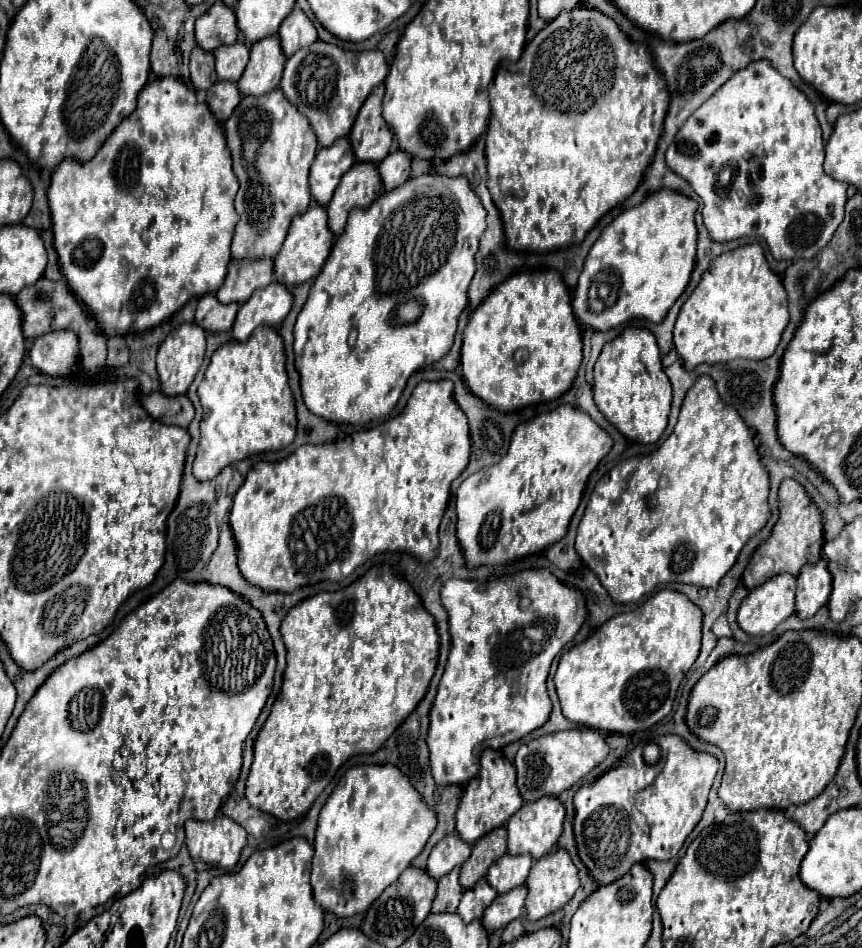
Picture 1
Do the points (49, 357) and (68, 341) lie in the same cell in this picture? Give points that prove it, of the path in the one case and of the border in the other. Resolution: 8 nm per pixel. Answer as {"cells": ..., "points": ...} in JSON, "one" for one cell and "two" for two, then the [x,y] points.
{"cells":"one","points":[[58,349]]}

